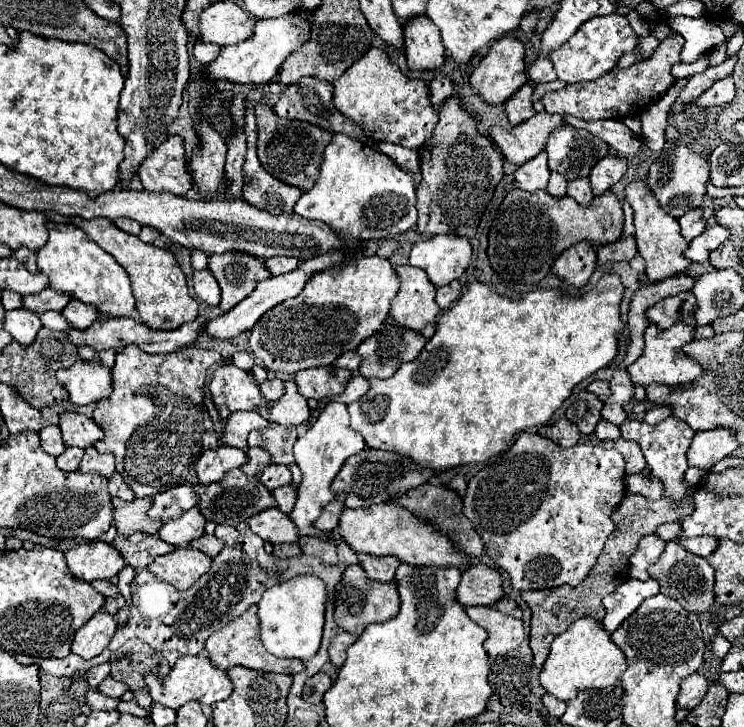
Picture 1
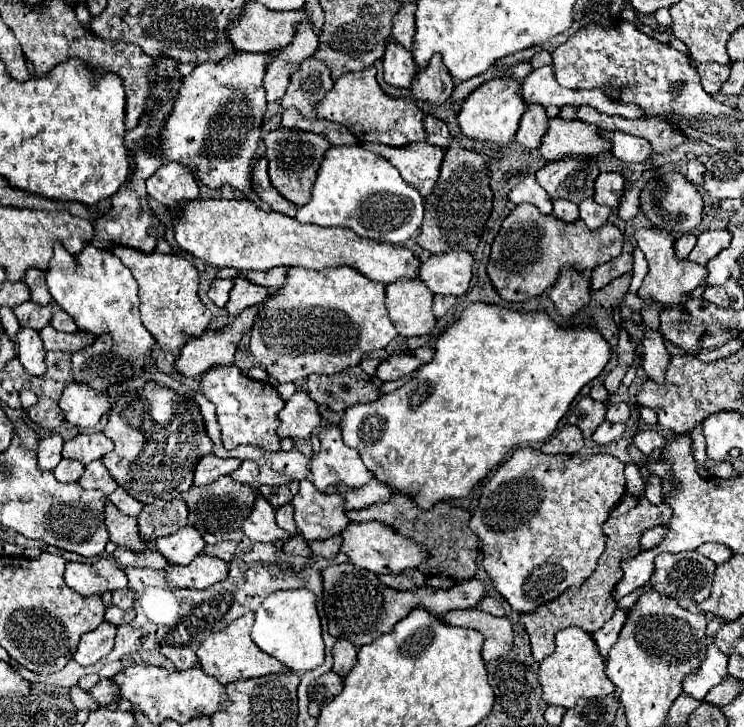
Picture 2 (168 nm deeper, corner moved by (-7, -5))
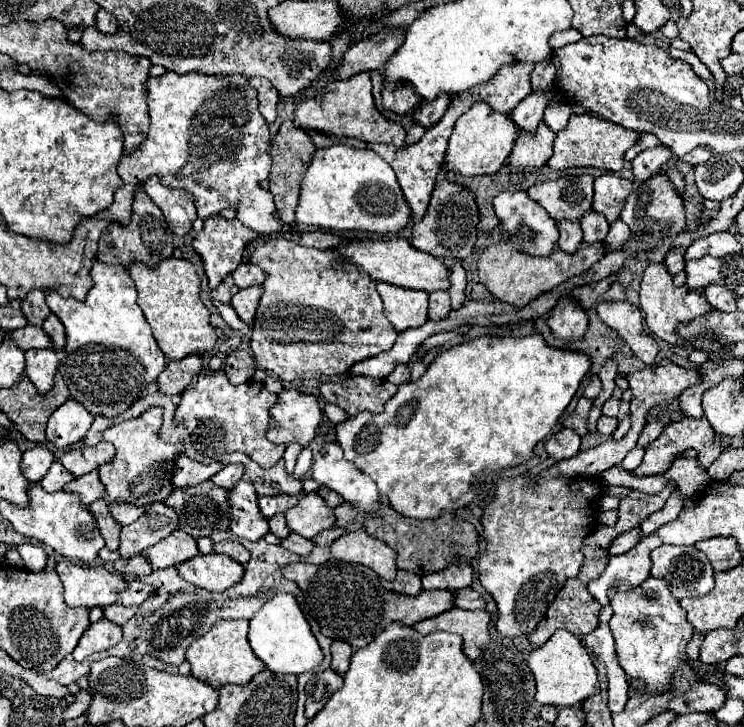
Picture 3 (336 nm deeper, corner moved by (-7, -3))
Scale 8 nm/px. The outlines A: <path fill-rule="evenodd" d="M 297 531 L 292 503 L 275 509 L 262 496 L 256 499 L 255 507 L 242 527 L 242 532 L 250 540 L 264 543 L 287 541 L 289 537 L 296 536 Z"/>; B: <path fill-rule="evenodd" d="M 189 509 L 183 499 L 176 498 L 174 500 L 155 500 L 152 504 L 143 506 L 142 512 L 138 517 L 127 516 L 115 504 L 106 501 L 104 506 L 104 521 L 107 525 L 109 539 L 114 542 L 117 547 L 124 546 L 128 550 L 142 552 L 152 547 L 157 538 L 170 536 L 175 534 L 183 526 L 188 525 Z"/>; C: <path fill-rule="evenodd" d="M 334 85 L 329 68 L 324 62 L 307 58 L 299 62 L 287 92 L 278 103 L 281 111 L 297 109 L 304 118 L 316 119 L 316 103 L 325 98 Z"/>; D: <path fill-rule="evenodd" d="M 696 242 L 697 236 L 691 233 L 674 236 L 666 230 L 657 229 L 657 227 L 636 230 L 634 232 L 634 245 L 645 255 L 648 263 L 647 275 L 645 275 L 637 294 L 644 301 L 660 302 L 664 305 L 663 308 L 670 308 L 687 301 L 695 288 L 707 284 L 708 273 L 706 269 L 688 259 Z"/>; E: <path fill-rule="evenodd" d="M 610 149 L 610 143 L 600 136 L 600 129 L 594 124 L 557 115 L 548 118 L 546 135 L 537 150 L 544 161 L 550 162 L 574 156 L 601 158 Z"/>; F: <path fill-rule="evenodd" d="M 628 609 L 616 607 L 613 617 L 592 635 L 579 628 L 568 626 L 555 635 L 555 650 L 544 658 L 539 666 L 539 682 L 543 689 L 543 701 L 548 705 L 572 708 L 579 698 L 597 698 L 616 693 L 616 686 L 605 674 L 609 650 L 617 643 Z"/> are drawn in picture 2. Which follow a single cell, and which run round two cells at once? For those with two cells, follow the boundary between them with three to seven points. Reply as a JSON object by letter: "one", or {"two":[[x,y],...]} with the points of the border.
{"A":{"two":[[276,509],[276,523],[290,536]]},"B":{"two":[[138,517],[139,536],[151,545]]},"C":"one","D":{"two":[[677,236],[674,242],[674,251],[680,257],[687,259]]},"E":"one","F":{"two":[[592,635],[598,651],[606,658]]}}

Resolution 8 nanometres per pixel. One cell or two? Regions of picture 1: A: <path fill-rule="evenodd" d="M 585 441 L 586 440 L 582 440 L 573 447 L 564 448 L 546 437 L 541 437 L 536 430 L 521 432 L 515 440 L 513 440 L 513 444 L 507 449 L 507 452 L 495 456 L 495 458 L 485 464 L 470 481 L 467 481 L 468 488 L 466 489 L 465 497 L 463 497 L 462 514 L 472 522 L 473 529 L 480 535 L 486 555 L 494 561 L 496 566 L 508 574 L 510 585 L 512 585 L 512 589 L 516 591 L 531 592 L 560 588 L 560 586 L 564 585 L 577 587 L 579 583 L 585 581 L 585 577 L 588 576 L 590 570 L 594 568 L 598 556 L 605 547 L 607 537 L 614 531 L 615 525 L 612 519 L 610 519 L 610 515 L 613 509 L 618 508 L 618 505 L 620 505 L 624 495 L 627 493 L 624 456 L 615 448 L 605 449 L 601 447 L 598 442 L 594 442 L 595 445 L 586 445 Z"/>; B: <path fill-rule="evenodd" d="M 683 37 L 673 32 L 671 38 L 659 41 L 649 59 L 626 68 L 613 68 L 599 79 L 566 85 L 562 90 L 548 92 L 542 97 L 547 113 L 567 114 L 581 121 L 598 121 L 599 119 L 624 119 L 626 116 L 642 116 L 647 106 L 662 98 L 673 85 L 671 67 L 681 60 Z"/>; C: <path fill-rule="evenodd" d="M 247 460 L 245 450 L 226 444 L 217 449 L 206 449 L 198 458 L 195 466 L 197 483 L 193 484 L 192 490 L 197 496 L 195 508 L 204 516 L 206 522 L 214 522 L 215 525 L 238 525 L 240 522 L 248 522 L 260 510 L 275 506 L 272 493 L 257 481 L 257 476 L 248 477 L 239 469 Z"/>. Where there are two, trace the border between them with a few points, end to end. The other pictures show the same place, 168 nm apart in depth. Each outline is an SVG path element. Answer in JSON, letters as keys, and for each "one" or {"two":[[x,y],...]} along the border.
{"A":"one","B":"one","C":{"two":[[238,468],[230,468],[215,482],[208,484],[197,482]]}}

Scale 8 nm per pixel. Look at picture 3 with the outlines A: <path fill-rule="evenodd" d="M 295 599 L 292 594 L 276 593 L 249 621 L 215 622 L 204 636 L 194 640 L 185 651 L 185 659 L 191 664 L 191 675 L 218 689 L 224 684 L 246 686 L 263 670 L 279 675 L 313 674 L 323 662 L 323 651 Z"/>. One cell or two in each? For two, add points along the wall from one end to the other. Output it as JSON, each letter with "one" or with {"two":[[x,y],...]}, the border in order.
{"A":{"two":[[248,621],[246,636],[248,645],[266,669]]}}

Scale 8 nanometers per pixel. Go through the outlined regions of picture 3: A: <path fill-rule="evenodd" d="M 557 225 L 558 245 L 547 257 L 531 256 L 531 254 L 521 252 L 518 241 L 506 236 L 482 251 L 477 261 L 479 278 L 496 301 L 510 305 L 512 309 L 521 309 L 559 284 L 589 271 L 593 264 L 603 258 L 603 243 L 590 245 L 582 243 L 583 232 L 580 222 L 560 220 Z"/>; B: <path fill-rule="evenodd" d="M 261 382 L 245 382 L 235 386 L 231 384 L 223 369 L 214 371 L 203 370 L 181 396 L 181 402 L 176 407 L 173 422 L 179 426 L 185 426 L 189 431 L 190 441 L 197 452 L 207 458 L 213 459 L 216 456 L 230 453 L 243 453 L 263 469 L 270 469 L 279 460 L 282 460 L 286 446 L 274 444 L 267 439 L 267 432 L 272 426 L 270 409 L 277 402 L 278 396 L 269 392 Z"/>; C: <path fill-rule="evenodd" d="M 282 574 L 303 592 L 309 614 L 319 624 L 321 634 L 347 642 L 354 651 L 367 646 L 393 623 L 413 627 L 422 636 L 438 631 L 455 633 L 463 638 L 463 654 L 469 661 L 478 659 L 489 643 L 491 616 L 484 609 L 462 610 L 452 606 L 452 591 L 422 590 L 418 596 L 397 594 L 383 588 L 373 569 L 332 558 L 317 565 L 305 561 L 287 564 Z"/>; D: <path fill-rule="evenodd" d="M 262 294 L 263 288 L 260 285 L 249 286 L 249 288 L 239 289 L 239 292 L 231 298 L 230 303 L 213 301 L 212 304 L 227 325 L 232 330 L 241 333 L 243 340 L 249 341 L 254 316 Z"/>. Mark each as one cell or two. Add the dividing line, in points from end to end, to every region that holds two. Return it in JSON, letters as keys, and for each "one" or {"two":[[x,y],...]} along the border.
{"A":{"two":[[581,242],[579,247],[572,253],[566,253],[557,245]]},"B":"one","C":{"two":[[452,607],[436,615],[421,619],[411,626]]},"D":{"two":[[230,303],[229,305],[238,317],[251,327]]}}

